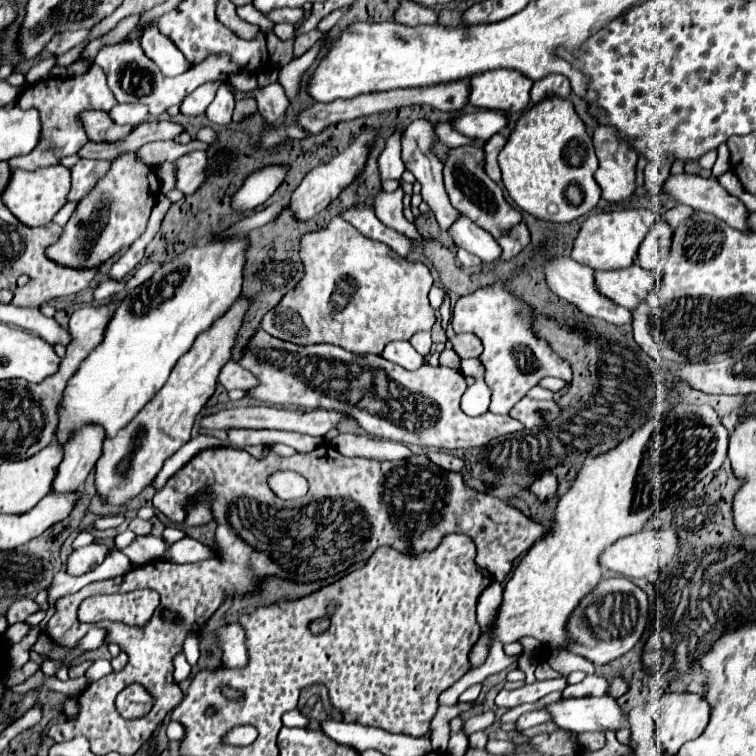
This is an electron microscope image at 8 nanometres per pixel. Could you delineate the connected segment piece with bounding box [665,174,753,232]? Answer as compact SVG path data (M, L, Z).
M681 174L681 176L669 176L667 188L677 202L691 206L693 210L709 212L725 220L731 228L737 228L741 232L753 232L753 228L747 224L747 208L741 200L727 194L727 190L713 178L701 178L693 174Z

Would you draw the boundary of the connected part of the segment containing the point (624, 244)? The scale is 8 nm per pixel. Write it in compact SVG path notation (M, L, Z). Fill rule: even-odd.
M629 208L629 210L615 210L615 212L601 212L589 216L575 238L571 258L599 270L615 270L615 268L629 268L633 266L635 252L643 242L645 232L655 222L655 212L645 208Z

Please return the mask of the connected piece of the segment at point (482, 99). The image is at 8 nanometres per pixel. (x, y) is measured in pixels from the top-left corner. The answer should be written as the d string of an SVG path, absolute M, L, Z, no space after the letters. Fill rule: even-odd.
M491 70L471 78L469 104L483 110L501 110L501 112L523 112L529 106L529 90L533 82L515 70Z

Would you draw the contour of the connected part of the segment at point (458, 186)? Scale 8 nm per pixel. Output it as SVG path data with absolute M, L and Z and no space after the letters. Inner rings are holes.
M473 146L451 150L451 160L447 160L447 164L443 168L445 190L447 190L449 198L451 198L453 208L457 208L459 214L467 216L473 224L487 230L493 238L499 238L503 232L507 232L507 228L521 222L521 214L513 206L507 204L507 200L503 198L501 188L483 172L483 168L479 168L471 160L471 156L463 156L463 152L483 152L483 150L473 148Z

